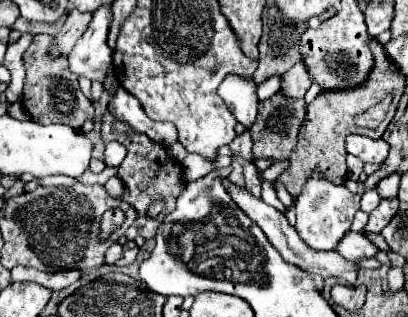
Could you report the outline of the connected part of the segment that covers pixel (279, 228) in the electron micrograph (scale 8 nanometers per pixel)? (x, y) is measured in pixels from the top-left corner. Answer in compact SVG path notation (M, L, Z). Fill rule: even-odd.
M222 180L222 182L224 182L224 186L226 186L226 190L230 192L230 198L234 198L236 206L240 206L240 210L244 210L244 214L248 214L248 218L252 218L252 222L256 222L256 224L262 228L262 232L266 234L268 242L280 252L280 256L282 256L286 262L292 262L292 264L296 264L298 268L302 268L302 270L306 270L306 272L310 272L310 274L318 274L318 276L322 276L322 278L338 278L338 280L344 280L344 282L348 282L348 284L354 284L354 282L356 282L356 278L358 278L358 264L356 264L356 262L348 262L346 258L342 258L342 256L336 254L336 252L316 252L316 250L312 250L308 244L304 244L304 242L300 240L300 236L298 236L296 230L288 224L288 220L286 220L286 216L284 216L282 212L278 212L276 208L264 204L260 198L254 198L246 188L234 186L234 184L228 182L228 180Z

